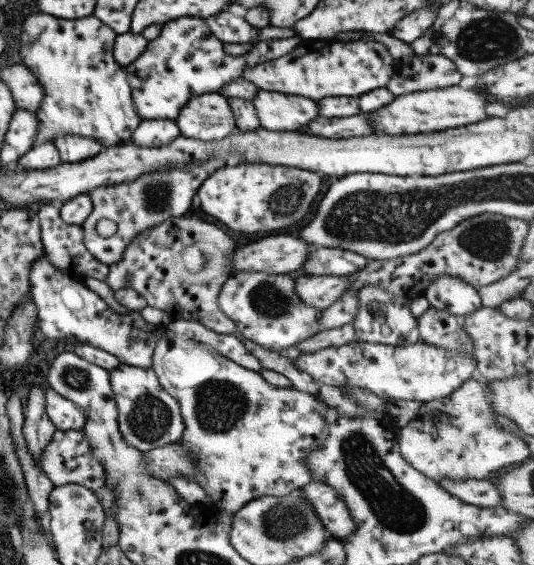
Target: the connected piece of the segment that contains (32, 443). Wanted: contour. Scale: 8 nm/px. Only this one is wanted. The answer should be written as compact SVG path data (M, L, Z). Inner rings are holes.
M31 385L25 408L24 437L35 464L41 468L41 452L51 442L56 432L54 424L45 410L46 390L43 385Z

